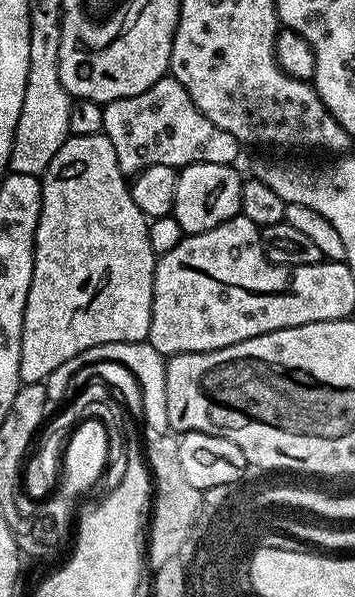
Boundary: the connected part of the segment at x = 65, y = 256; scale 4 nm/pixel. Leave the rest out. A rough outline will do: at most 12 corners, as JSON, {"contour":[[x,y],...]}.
{"contour":[[104,134],[43,173],[20,382],[147,340],[157,256]]}

